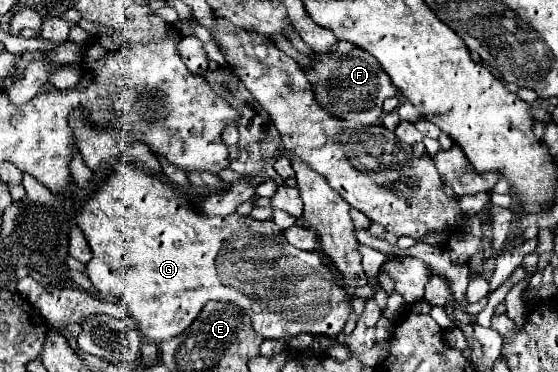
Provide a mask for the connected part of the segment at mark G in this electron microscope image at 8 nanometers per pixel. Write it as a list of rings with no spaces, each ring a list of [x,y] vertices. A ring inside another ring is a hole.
[[[119,165],[75,217],[93,251],[93,259],[87,263],[87,277],[97,291],[125,303],[137,329],[147,339],[161,343],[183,333],[211,297],[237,299],[233,303],[247,313],[253,331],[265,339],[291,341],[297,333],[337,335],[343,331],[349,317],[349,293],[339,285],[317,251],[301,251],[289,245],[273,221],[255,221],[237,213],[203,219],[195,210],[194,204],[185,196],[175,195],[163,179],[151,177],[151,173],[135,169],[135,165]],[[211,289],[217,289],[217,295],[211,295]]]

